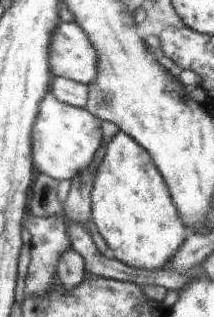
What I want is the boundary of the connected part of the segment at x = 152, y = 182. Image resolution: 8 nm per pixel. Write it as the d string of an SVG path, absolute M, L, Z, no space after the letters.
M122 130L112 137L106 147L106 153L98 167L96 176L93 178L93 188L91 191L91 219L98 227L98 232L109 247L111 257L122 263L126 263L132 269L142 269L146 271L158 271L164 268L166 263L172 261L172 257L178 253L187 237L188 231L180 215L176 213L178 209L172 203L172 197L160 173L156 171L154 163L150 165L150 157L145 149L138 143L130 139Z

